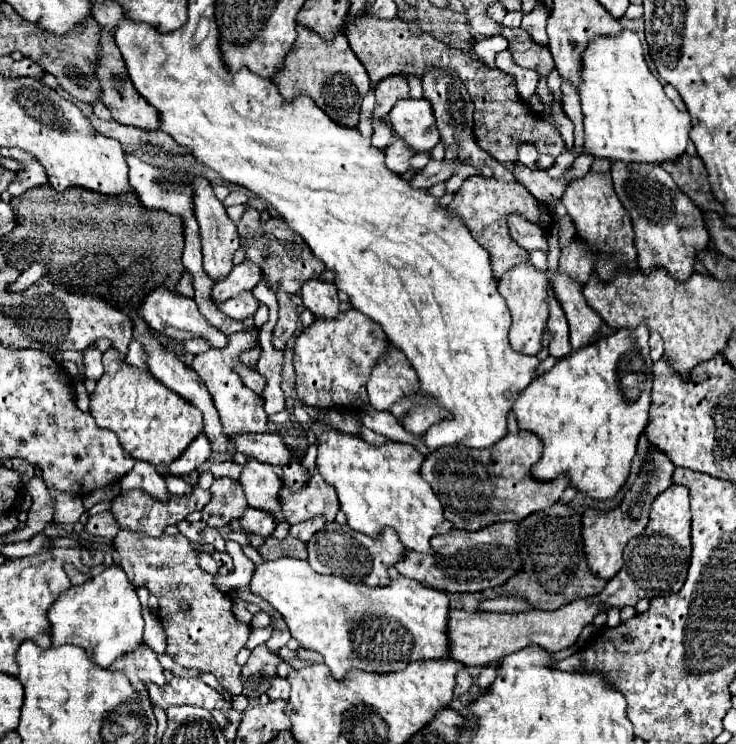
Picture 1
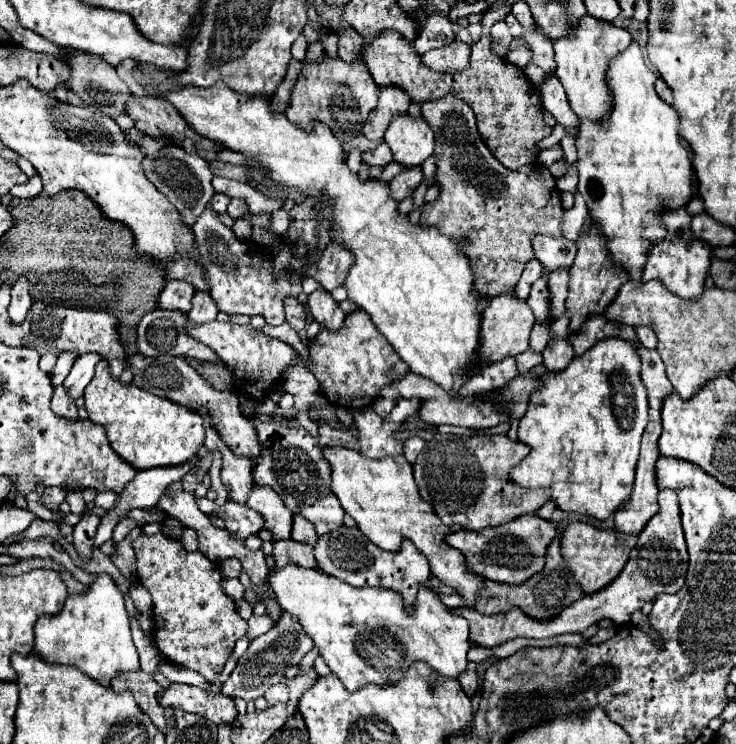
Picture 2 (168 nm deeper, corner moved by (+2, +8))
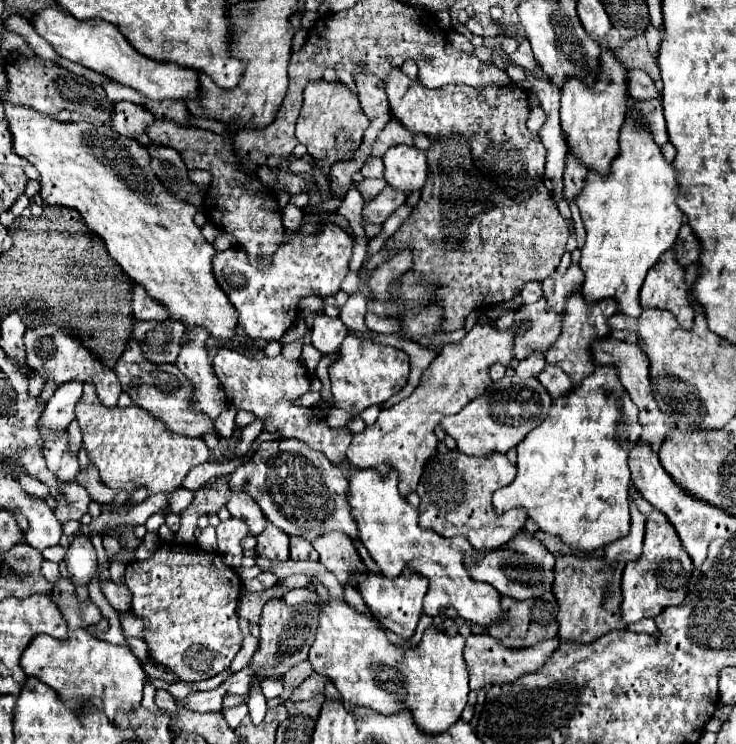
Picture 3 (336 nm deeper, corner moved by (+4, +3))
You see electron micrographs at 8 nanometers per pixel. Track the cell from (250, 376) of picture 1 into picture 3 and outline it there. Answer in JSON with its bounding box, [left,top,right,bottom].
[133,321,183,363]

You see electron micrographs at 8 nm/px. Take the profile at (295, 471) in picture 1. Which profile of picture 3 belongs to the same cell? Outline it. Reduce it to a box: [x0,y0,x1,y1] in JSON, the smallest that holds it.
[227,439,359,541]

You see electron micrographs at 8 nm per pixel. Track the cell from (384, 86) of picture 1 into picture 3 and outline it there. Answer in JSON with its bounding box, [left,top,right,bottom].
[371,119,415,157]

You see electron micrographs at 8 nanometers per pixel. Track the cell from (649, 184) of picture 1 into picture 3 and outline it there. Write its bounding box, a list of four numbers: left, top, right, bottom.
[639,253,693,329]

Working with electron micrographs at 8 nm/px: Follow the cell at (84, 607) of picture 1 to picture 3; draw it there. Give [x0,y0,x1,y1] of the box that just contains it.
[21,629,145,723]

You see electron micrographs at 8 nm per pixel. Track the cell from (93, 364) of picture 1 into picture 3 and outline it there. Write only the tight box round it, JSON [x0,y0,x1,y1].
[37,381,83,443]

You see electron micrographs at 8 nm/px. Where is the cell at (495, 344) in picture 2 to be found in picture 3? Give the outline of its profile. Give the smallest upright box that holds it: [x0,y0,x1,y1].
[347,325,515,499]

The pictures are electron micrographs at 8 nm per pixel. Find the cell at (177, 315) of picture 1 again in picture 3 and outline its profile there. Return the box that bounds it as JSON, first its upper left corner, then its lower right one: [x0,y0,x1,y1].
[213,349,353,465]

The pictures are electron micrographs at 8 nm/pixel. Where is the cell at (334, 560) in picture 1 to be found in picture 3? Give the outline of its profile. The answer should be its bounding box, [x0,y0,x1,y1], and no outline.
[355,569,427,641]

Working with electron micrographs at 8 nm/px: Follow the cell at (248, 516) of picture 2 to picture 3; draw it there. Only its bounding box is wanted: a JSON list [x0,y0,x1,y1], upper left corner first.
[217,517,249,569]

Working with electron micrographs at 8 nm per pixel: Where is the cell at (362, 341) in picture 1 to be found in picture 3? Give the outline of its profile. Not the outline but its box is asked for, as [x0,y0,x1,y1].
[329,335,409,415]

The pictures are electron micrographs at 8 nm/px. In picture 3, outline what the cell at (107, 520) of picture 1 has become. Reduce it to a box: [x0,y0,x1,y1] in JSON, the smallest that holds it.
[65,535,97,585]

